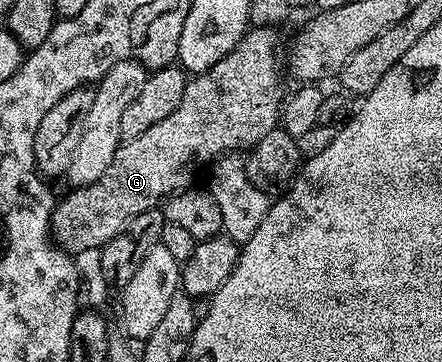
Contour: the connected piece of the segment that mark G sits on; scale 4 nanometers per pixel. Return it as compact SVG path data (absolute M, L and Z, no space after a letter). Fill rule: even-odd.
M253 27L251 30L245 32L244 37L234 46L234 50L230 50L230 54L226 54L210 70L195 73L195 75L185 83L184 89L182 90L182 102L178 102L178 110L172 111L167 118L162 118L162 122L154 122L154 126L150 126L150 130L145 130L142 134L138 134L138 138L130 138L121 143L120 149L117 150L114 154L114 158L110 162L110 166L106 166L106 174L102 174L102 178L98 178L92 184L73 187L71 190L68 190L72 192L66 193L64 197L61 195L56 201L55 210L52 212L50 235L53 241L69 254L77 254L90 247L98 247L101 249L118 234L125 232L129 222L134 218L138 218L138 214L146 214L151 208L160 208L162 202L167 200L173 192L183 192L185 188L193 187L195 180L192 179L196 176L196 167L198 167L199 164L205 164L205 166L211 165L213 161L225 155L229 150L240 150L236 148L251 150L255 148L256 143L261 140L270 129L277 127L282 105L286 99L286 92L280 89L280 64L282 68L282 56L281 53L280 56L276 53L280 48L279 42L276 41L276 35L278 35L278 32L275 28Z

